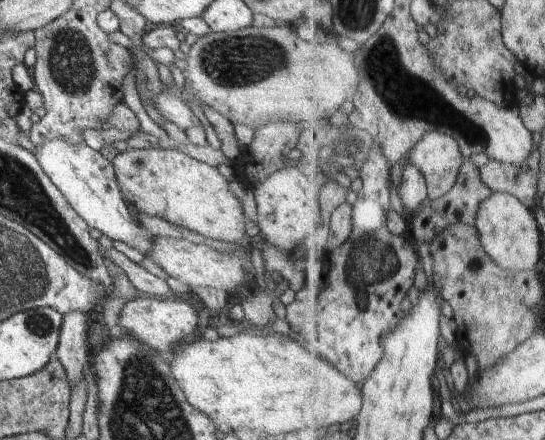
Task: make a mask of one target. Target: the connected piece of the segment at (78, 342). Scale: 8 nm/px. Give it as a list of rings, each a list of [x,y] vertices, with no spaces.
[[[79,311],[65,313],[60,328],[60,340],[56,348],[55,358],[65,369],[66,379],[71,389],[84,380],[88,344],[88,330],[91,318],[89,314]]]

